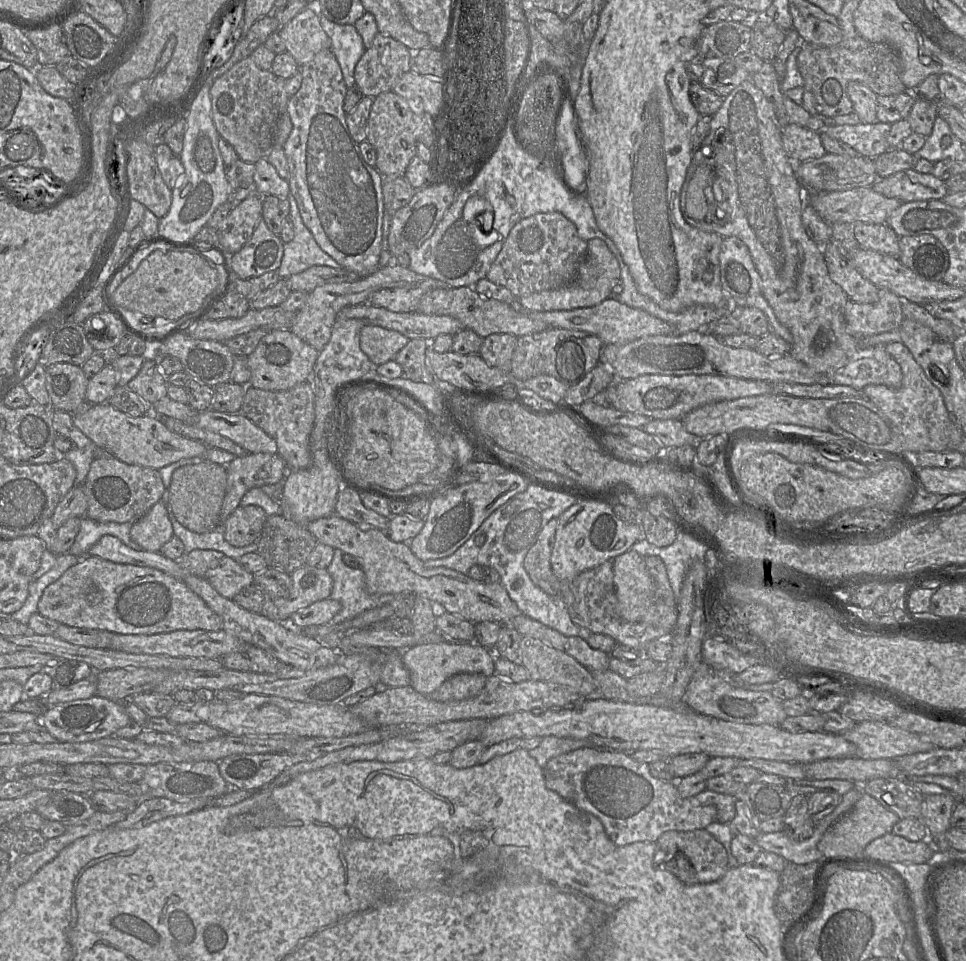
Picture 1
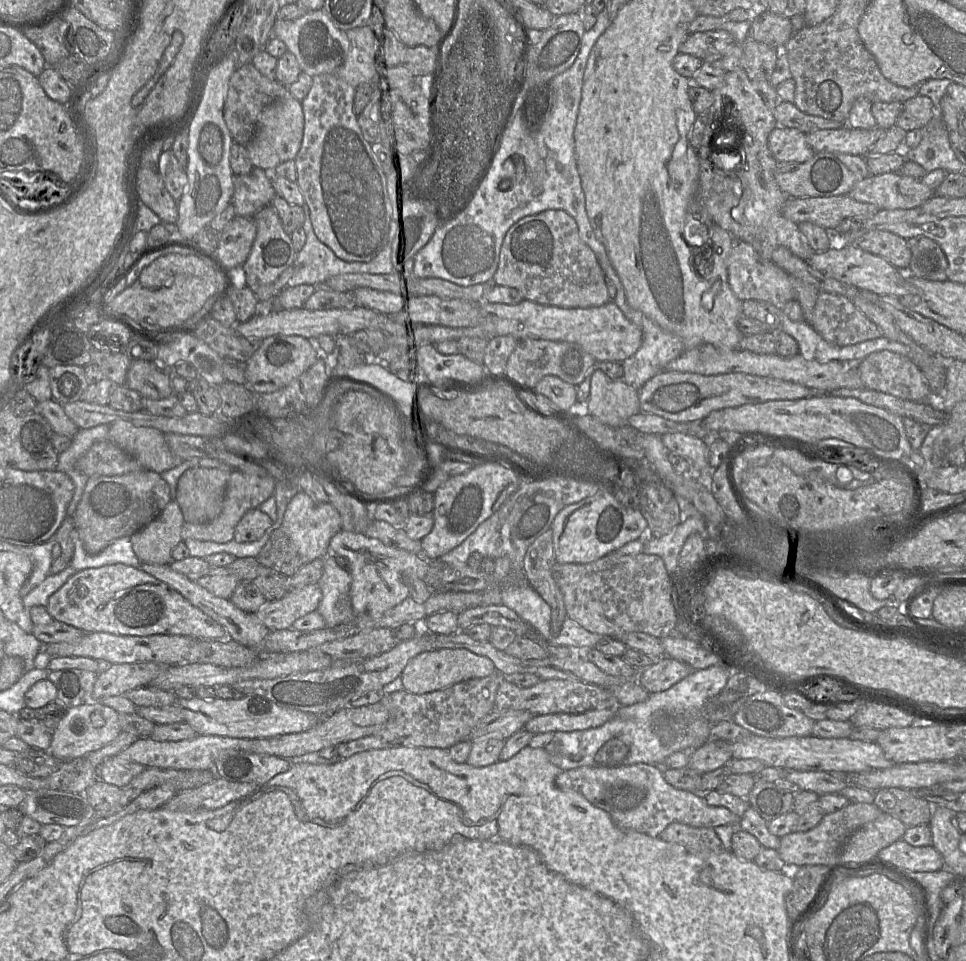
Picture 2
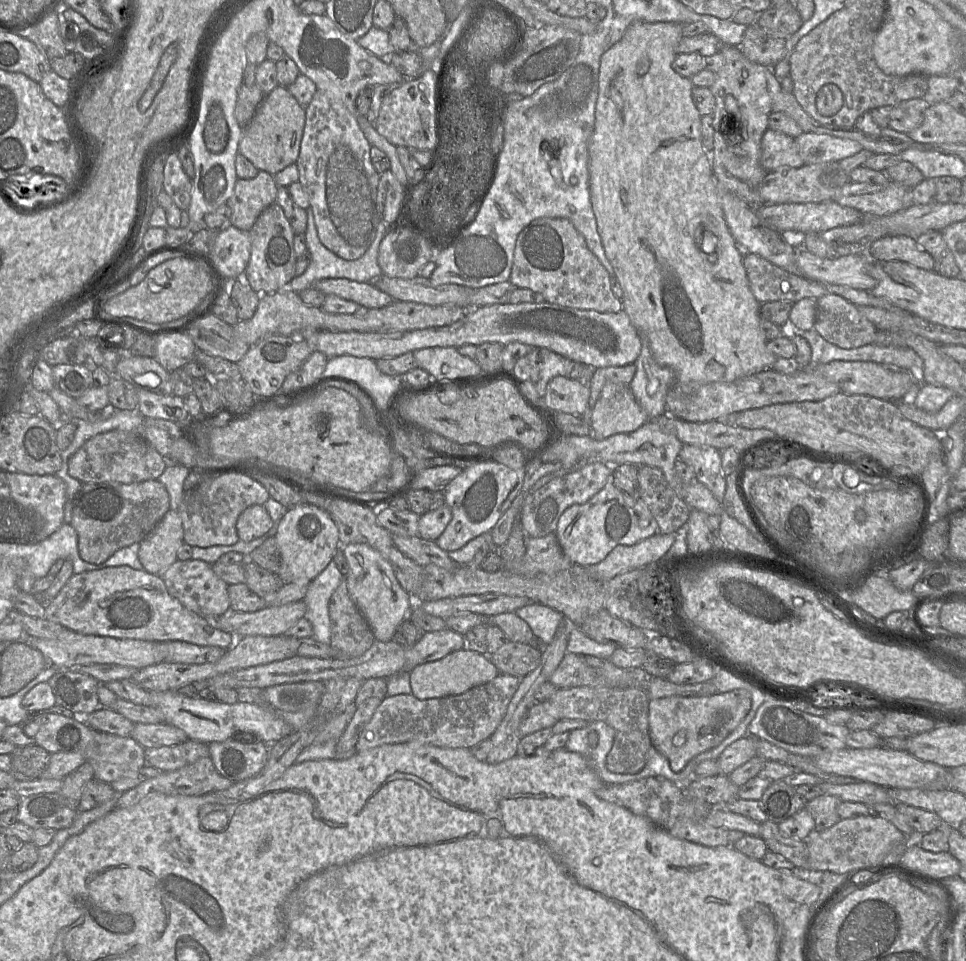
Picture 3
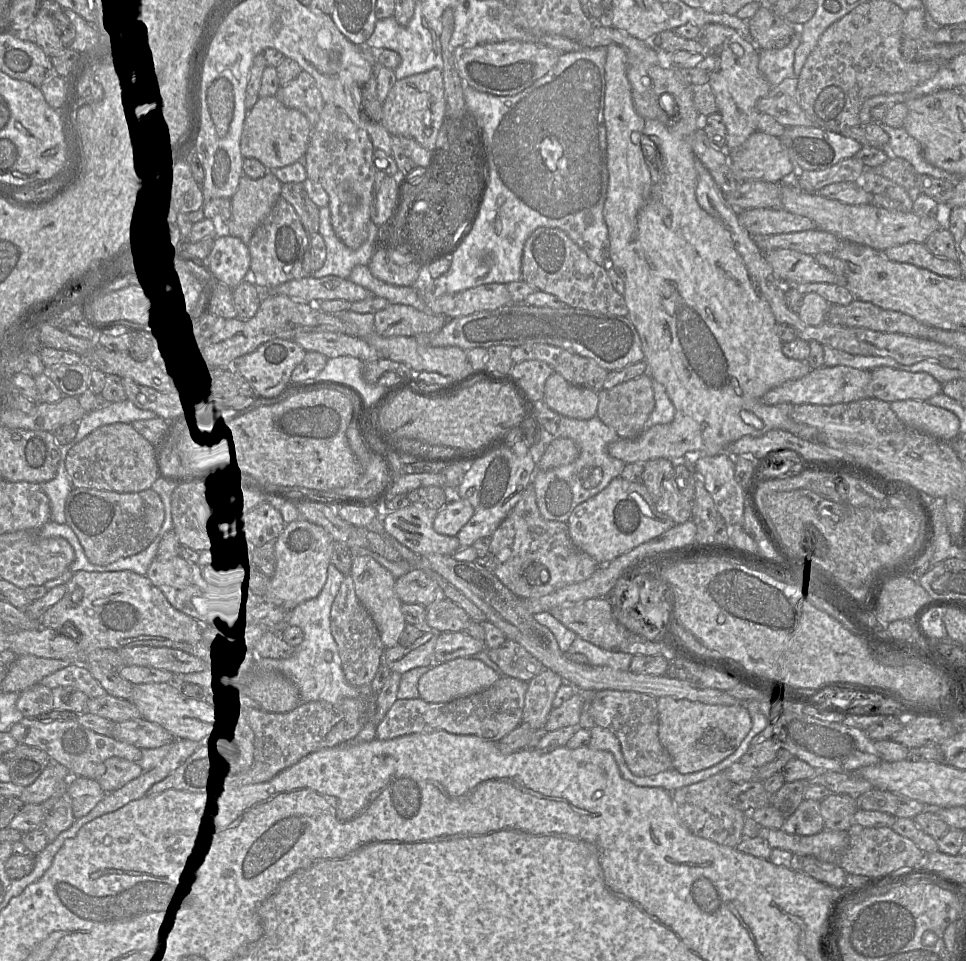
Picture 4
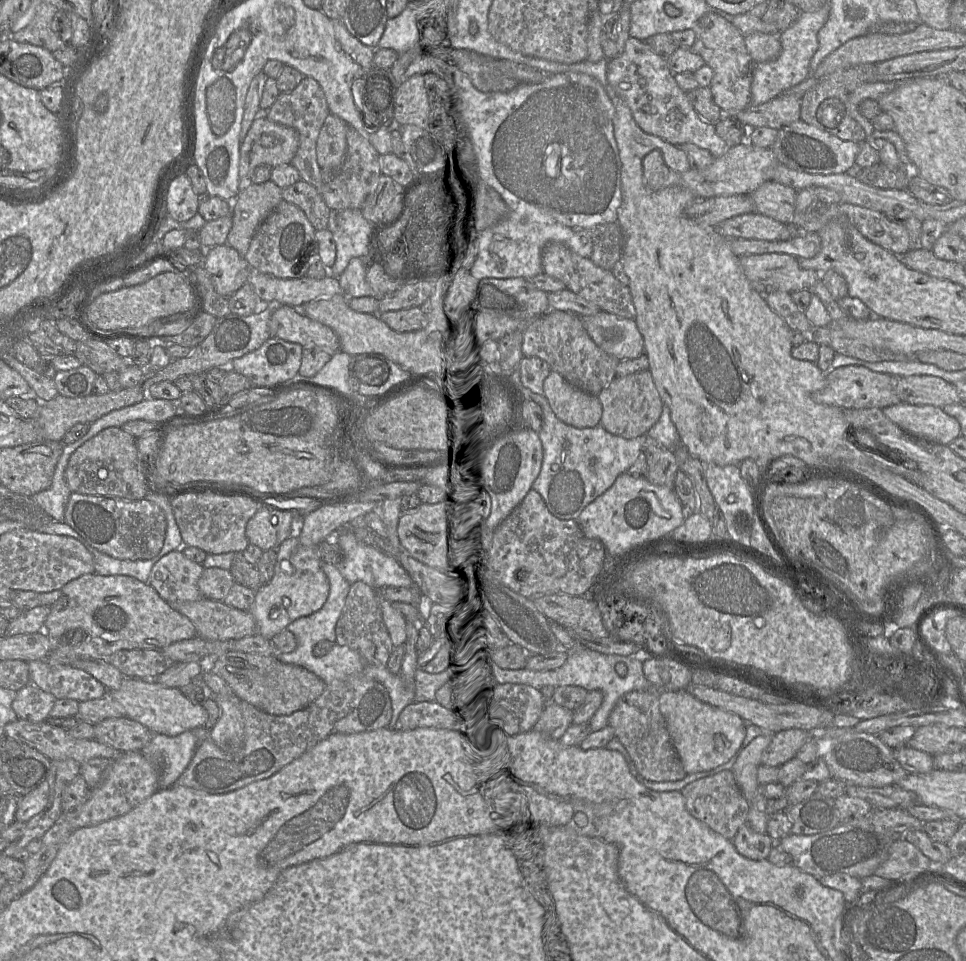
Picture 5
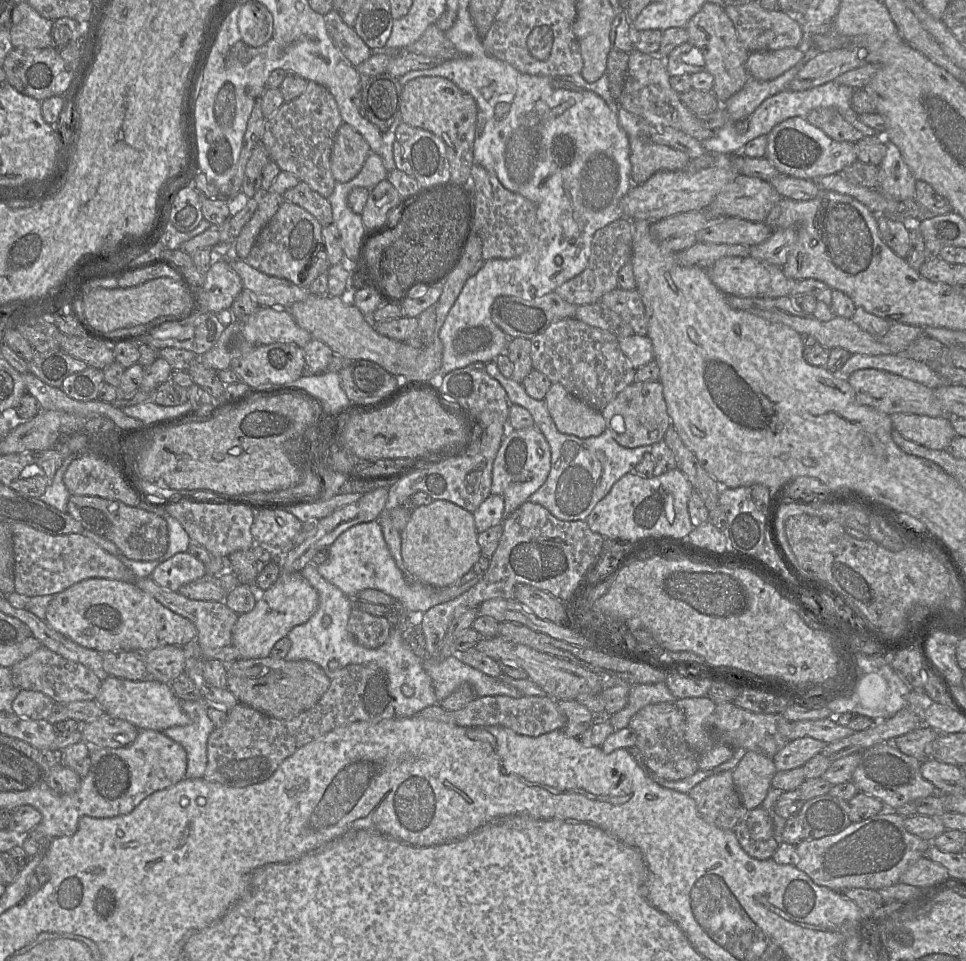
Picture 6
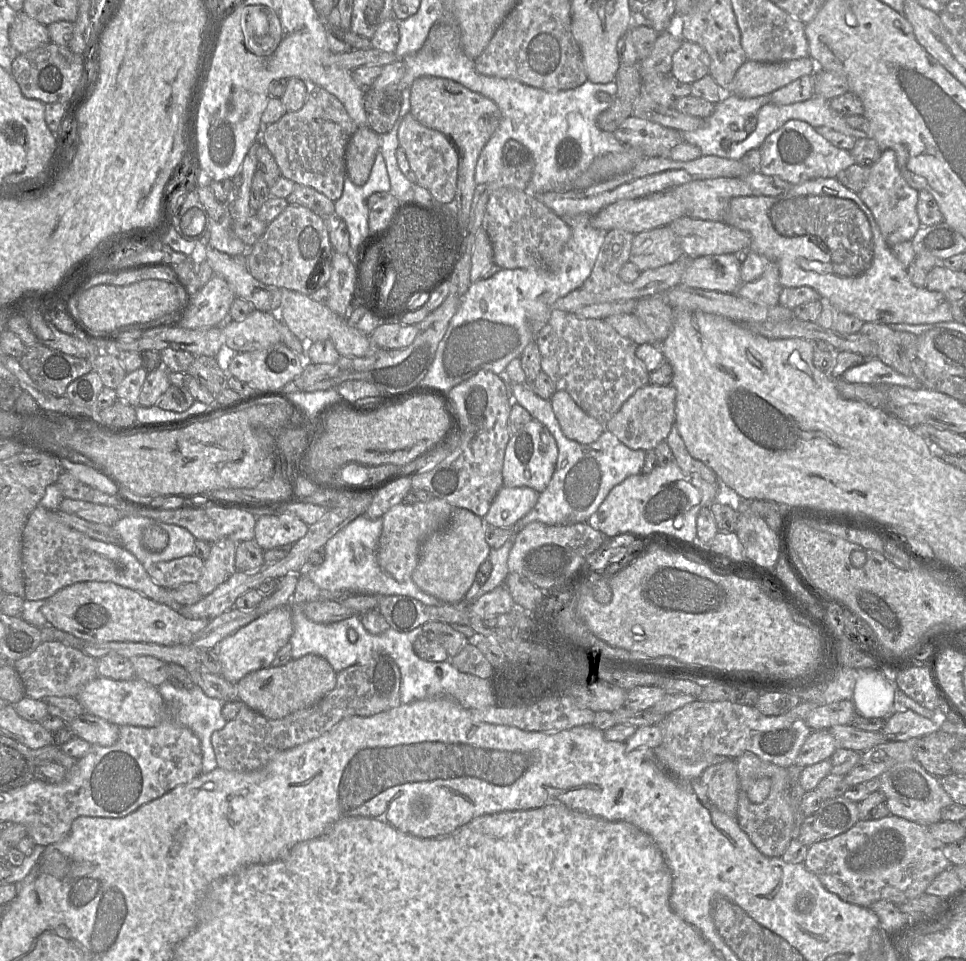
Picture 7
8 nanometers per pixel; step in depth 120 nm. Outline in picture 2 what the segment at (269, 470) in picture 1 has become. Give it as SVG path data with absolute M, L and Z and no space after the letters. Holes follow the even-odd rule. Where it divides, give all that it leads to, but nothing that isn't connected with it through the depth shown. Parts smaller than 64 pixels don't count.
M231 470L227 481L221 513L212 521L204 524L184 522L181 536L182 540L195 539L200 541L212 541L226 543L234 539L234 531L242 516L249 510L257 508L274 493L275 478L267 476L248 475L238 470Z

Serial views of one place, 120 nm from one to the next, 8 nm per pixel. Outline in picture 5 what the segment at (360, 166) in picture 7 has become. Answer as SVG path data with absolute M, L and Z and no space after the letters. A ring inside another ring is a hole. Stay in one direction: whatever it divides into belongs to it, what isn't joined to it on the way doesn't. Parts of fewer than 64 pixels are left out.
M329 114L320 130L316 153L317 161L323 170L338 169L346 155L346 134L348 125L335 115Z

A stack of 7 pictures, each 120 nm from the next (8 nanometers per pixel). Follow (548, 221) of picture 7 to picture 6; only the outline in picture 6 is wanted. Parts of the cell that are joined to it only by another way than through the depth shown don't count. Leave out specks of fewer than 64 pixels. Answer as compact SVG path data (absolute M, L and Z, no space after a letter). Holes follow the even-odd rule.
M473 163L470 182L473 188L468 195L472 210L472 224L474 224L476 235L481 239L483 260L511 259L520 256L531 245L534 237L537 224L536 205L522 195L504 188L494 176L479 164Z

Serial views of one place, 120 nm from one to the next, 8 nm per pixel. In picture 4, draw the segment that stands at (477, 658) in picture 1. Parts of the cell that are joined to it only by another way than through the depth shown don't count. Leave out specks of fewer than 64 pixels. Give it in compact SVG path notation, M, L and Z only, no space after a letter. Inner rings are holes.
M455 658L432 667L420 677L419 698L431 703L451 702L489 688L500 677L481 660Z

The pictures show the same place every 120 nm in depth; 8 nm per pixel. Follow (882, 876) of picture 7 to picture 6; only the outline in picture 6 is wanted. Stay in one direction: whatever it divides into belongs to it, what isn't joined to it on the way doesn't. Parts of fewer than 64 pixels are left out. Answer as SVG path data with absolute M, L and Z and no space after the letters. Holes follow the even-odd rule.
M884 809L883 812L876 814L866 820L863 820L861 822L851 823L849 824L845 829L840 831L837 834L825 836L823 838L819 839L812 839L812 840L801 840L796 845L796 851L799 856L799 862L796 865L796 867L805 872L814 883L820 886L826 886L835 892L841 893L842 891L845 891L847 889L853 889L853 888L865 888L865 889L873 889L873 890L879 890L891 885L894 885L899 882L899 879L901 875L918 859L921 857L925 857L927 849L931 846L931 842L926 841L922 838L919 838L918 836L915 836L908 832L904 827L904 817L889 810Z

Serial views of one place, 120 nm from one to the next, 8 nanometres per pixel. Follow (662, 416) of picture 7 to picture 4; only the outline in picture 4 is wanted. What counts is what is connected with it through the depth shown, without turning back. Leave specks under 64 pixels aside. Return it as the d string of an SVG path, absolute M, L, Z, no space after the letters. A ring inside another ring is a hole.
M648 373L620 383L610 389L602 389L597 394L596 416L605 425L612 428L620 438L635 438L645 430L645 423L655 406L653 379Z

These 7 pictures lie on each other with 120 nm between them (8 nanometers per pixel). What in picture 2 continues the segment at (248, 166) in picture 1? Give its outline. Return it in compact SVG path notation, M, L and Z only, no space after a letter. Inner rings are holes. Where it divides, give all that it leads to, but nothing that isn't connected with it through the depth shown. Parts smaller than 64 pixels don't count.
M253 167L248 174L234 175L231 203L236 215L253 217L260 209L271 204L276 196L271 171Z

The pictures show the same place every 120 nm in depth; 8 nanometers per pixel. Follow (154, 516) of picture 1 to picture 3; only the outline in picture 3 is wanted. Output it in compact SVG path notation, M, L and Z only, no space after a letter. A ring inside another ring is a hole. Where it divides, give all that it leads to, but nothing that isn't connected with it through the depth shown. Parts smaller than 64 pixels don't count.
M169 509L156 527L139 543L138 558L145 571L161 574L177 559L177 552L184 544L182 519L178 509Z

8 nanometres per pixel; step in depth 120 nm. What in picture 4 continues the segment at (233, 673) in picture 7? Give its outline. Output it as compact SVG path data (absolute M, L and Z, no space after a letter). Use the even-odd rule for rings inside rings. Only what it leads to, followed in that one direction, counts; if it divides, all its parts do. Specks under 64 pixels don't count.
M300 517L299 519L286 524L283 531L281 532L281 534L274 541L274 552L275 552L274 573L273 573L273 575L271 576L270 579L267 577L267 587L264 590L263 595L259 596L258 598L267 598L269 601L272 601L276 605L280 605L285 610L291 610L295 606L297 606L298 604L317 597L319 595L319 593L321 592L321 590L323 589L323 586L324 586L324 584L326 582L326 579L327 579L327 568L330 564L333 542L334 542L333 538L326 532L326 530L324 528L322 528L319 525L313 524L313 523L309 522L308 520L306 520L304 518Z

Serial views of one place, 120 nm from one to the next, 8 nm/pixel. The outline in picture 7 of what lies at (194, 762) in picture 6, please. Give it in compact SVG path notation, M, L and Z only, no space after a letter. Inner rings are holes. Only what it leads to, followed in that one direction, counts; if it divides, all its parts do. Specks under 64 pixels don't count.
M167 679L157 689L165 700L166 717L171 717L172 714L174 721L190 729L199 738L202 751L202 774L210 773L218 768L211 736L215 731L222 729L228 722L222 716L224 703L219 699L207 696L197 685L190 689L176 688Z

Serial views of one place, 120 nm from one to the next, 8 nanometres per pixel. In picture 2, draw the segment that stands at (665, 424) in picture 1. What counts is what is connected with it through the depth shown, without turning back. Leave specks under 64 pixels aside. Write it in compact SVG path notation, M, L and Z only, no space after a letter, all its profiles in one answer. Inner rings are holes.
M667 433L661 435L662 443L676 455L692 462L695 472L709 466L708 440L683 433Z

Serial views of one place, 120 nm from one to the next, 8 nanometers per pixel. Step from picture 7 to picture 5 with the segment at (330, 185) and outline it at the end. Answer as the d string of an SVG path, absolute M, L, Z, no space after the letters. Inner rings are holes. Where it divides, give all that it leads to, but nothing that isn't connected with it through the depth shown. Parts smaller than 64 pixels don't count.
M304 77L291 92L280 92L270 109L263 113L266 113L267 118L271 121L292 127L298 132L299 146L290 164L298 170L301 180L317 189L320 188L325 182L323 169L321 169L317 161L316 143L320 130L330 111L325 94L319 83L311 77Z

